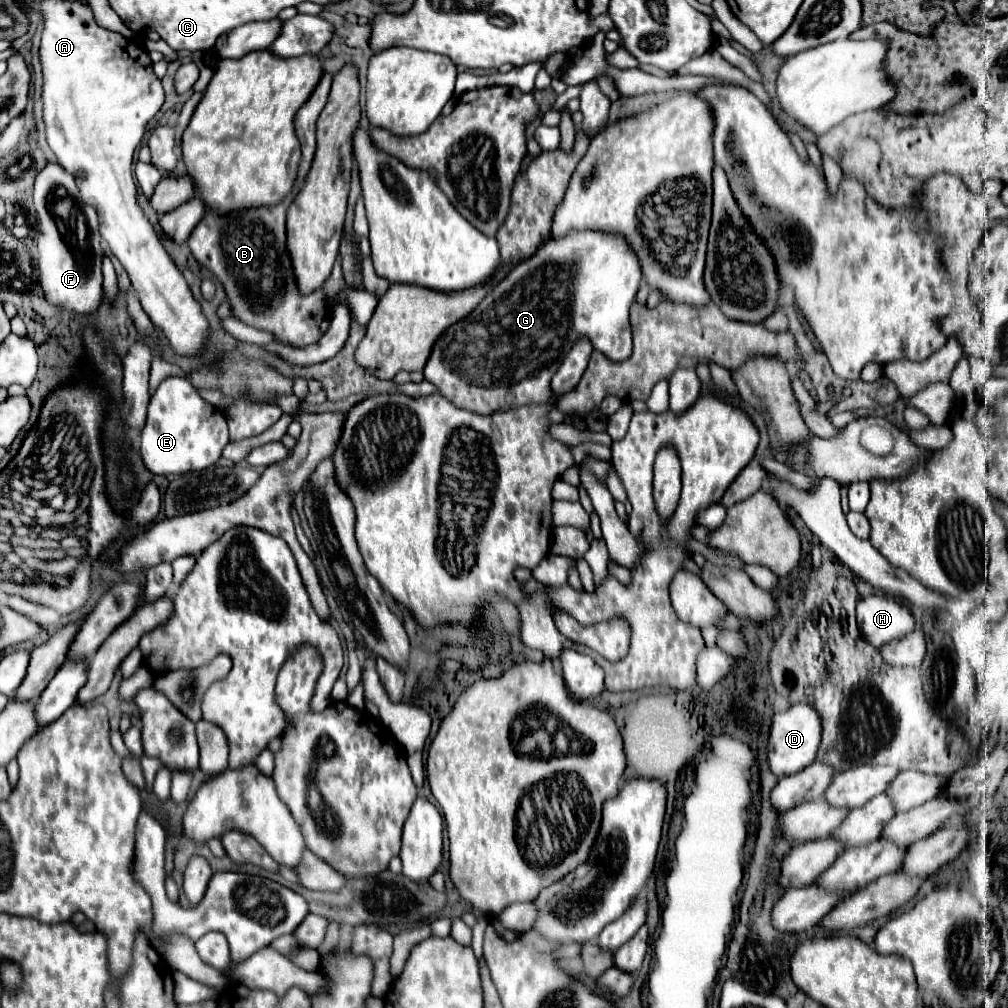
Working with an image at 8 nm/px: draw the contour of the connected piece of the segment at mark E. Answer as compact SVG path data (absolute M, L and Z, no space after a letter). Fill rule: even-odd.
M185 376L165 378L149 400L147 422L141 430L141 456L153 474L185 474L215 464L229 444L225 416L201 398Z

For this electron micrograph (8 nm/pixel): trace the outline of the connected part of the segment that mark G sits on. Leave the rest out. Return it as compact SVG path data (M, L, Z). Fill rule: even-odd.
M587 230L551 240L531 258L519 262L471 314L449 326L437 338L427 366L423 368L425 380L433 382L457 408L477 414L493 414L497 410L513 410L527 404L549 404L553 398L553 372L579 336L587 336L593 348L611 362L623 362L631 356L629 308L635 300L639 282L639 262L627 242L619 236Z

